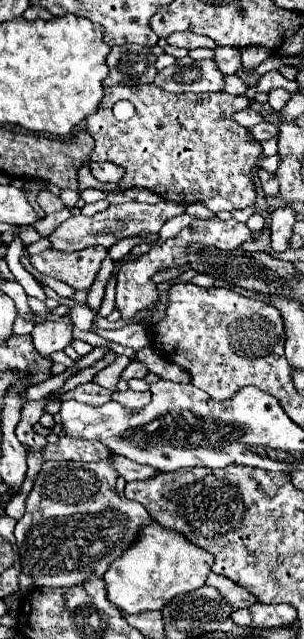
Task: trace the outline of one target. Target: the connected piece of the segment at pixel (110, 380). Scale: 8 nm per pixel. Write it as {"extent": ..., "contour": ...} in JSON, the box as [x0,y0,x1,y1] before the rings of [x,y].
{"extent":[94,355,130,393],"contour":[[[116,355],[116,359],[114,359],[108,367],[104,367],[102,371],[96,373],[94,383],[98,383],[98,385],[102,385],[104,389],[116,393],[116,391],[118,391],[118,389],[116,389],[116,383],[120,381],[120,373],[128,367],[128,363],[130,363],[128,357],[124,357],[124,355]]]}

